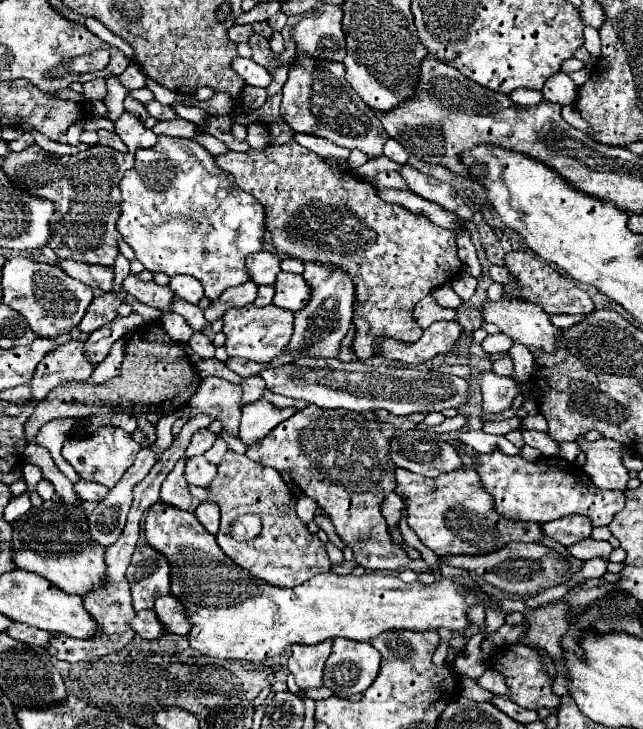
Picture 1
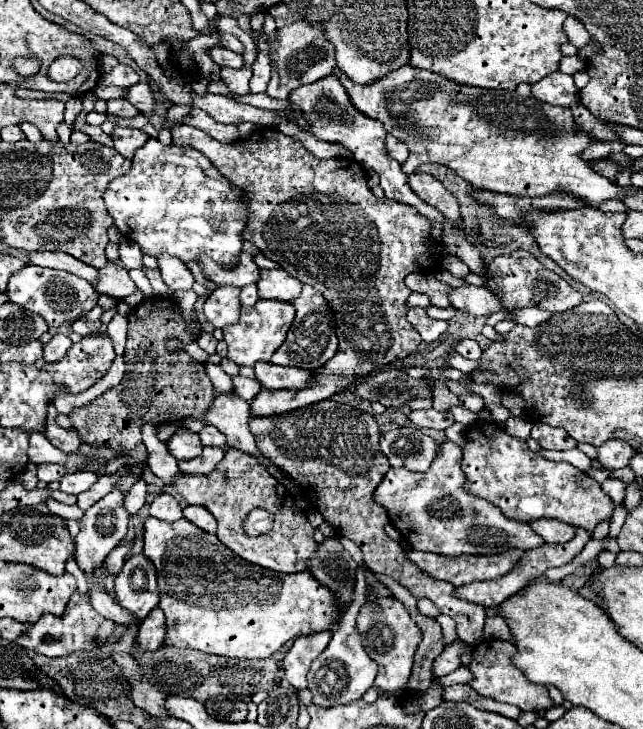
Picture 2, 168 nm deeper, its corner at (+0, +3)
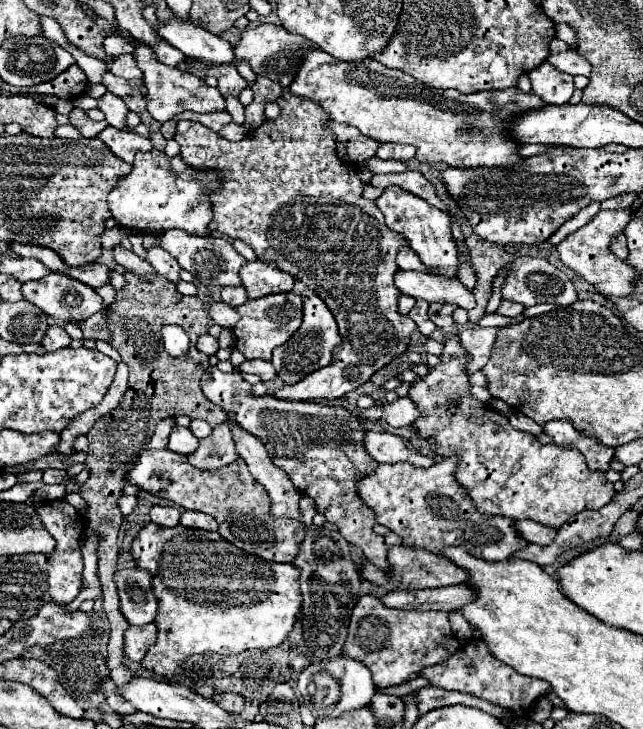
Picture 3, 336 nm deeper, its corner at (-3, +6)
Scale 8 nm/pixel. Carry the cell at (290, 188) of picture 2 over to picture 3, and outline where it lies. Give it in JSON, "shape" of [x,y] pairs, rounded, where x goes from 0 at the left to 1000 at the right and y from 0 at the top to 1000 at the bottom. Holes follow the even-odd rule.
{"shape":[[[440,121],[431,143],[437,145],[437,162],[412,165],[372,195],[347,192],[328,176],[297,165],[281,165],[275,170],[272,192],[281,200],[281,219],[291,228],[303,233],[334,233],[337,241],[344,241],[344,261],[325,269],[331,283],[325,316],[344,318],[359,329],[372,326],[384,332],[406,359],[428,362],[434,370],[474,387],[474,392],[512,420],[527,444],[530,472],[518,480],[515,499],[456,529],[440,529],[428,543],[437,549],[521,549],[568,527],[586,508],[633,480],[645,444],[636,433],[617,428],[624,401],[617,401],[611,390],[611,376],[621,370],[614,351],[621,340],[633,337],[633,329],[599,310],[599,299],[580,274],[565,272],[565,252],[555,241],[555,230],[524,217],[521,184],[509,178],[512,156],[493,145],[493,140],[459,132],[446,121]]]}

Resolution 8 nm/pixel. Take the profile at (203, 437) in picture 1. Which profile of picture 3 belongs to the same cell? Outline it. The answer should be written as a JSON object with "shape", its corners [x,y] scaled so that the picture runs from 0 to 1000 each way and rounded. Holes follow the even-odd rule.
{"shape":[[[272,584],[266,590],[266,598],[263,598],[263,609],[260,615],[275,620],[275,623],[297,623],[303,620],[309,612],[309,604],[297,595],[294,587],[285,587],[285,584]]]}

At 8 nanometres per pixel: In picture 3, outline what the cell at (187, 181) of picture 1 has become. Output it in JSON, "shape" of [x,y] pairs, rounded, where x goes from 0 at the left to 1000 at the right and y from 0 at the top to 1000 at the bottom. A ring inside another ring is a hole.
{"shape":[[[247,206],[213,209],[207,233],[170,266],[170,288],[185,310],[207,318],[260,318],[266,313],[288,316],[303,324],[325,321],[331,288],[325,266],[341,258],[334,236],[313,236],[281,222],[281,217],[260,217]]]}

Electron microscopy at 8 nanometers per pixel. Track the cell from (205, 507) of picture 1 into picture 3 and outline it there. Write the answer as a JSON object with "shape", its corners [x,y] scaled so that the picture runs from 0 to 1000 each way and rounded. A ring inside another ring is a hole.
{"shape":[[[285,702],[281,705],[281,722],[288,724],[306,724],[306,727],[337,727],[337,713],[331,708],[322,708],[316,702]]]}

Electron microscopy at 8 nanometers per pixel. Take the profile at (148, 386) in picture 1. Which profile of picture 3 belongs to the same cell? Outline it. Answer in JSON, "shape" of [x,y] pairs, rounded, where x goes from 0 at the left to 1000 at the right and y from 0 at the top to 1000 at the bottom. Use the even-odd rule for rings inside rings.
{"shape":[[[194,370],[191,381],[194,392],[182,401],[176,417],[166,420],[163,436],[166,450],[173,455],[170,472],[191,488],[191,497],[201,502],[201,535],[194,538],[188,557],[173,568],[166,568],[163,573],[157,573],[135,595],[138,620],[132,636],[138,639],[142,653],[126,667],[123,675],[138,694],[132,702],[135,722],[151,733],[151,738],[157,738],[157,743],[151,743],[151,763],[154,763],[151,779],[163,823],[160,834],[166,848],[173,850],[166,911],[170,911],[170,927],[182,941],[201,936],[210,927],[204,919],[191,914],[191,870],[201,861],[201,856],[185,840],[185,818],[176,798],[185,765],[182,730],[191,716],[191,705],[185,702],[182,686],[188,683],[188,667],[194,661],[194,650],[201,639],[207,639],[207,628],[213,628],[213,623],[229,615],[247,576],[260,571],[288,568],[294,573],[313,573],[334,587],[347,582],[353,573],[353,568],[341,557],[331,557],[331,551],[325,551],[309,532],[313,513],[325,502],[325,488],[313,486],[303,477],[303,466],[322,455],[322,428],[316,422],[316,414],[306,406],[278,403],[272,390],[250,379],[226,381],[207,376],[204,370]],[[260,444],[281,447],[297,466],[294,480],[278,491],[263,488],[253,477],[250,450]]]}

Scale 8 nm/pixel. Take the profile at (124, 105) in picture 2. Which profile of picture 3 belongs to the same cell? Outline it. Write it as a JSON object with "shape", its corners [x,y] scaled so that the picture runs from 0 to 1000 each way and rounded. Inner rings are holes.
{"shape":[[[166,126],[154,134],[151,148],[163,156],[163,165],[166,165],[170,173],[176,173],[176,176],[191,176],[194,173],[194,159],[198,159],[201,151],[198,151],[191,134],[182,134],[173,126]]]}

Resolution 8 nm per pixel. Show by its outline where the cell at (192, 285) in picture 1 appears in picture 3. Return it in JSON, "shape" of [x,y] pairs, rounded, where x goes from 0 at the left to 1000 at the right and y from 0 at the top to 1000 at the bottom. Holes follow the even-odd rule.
{"shape":[[[238,335],[235,340],[229,340],[229,348],[226,348],[226,357],[241,368],[244,376],[257,379],[260,384],[266,387],[275,387],[278,384],[278,373],[281,373],[281,365],[275,362],[275,357],[257,343],[250,340],[250,335]]]}

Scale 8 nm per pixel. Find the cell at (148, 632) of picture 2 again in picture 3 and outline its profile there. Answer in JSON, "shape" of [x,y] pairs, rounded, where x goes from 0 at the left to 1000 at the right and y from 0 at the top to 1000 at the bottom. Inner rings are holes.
{"shape":[[[229,856],[229,859],[201,859],[194,867],[194,883],[191,883],[191,894],[201,905],[207,908],[219,908],[219,903],[229,897],[232,886],[241,881],[244,875],[244,861],[241,856]]]}

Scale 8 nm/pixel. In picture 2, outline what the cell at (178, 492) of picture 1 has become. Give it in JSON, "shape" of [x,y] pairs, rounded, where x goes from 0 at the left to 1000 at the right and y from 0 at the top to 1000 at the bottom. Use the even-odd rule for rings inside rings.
{"shape":[[[249,676],[233,693],[233,706],[255,715],[274,715],[283,709],[283,693],[264,676]]]}

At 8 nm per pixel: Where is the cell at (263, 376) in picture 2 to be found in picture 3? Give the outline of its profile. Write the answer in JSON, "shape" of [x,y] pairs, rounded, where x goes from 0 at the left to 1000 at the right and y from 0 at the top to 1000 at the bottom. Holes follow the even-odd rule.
{"shape":[[[381,494],[381,497],[378,497],[375,502],[369,502],[365,508],[384,510],[384,513],[400,513],[400,516],[406,516],[409,524],[425,521],[425,519],[431,516],[425,499],[421,499],[421,497],[412,497],[412,494]]]}

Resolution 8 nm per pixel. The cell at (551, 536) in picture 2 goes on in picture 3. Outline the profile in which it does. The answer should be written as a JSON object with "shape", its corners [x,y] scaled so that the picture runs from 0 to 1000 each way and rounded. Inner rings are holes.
{"shape":[[[823,713],[801,716],[801,727],[804,727],[804,733],[810,733],[813,741],[820,741],[823,746],[838,746],[838,749],[857,746],[863,733],[866,733],[866,727],[841,722],[835,716],[823,716]]]}

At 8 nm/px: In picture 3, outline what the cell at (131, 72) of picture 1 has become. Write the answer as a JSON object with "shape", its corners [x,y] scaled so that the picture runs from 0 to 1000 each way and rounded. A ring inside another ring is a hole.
{"shape":[[[188,74],[179,80],[179,102],[196,110],[207,110],[207,107],[219,110],[222,107],[222,99],[213,93],[207,74]]]}

